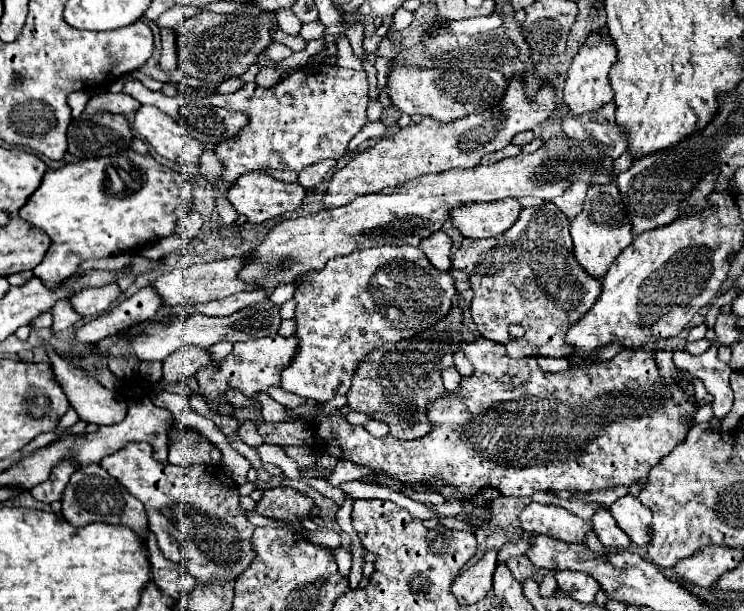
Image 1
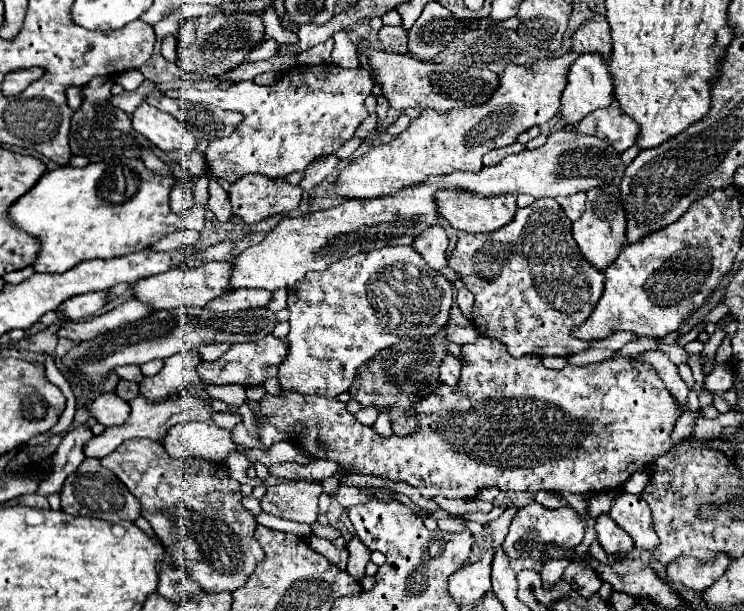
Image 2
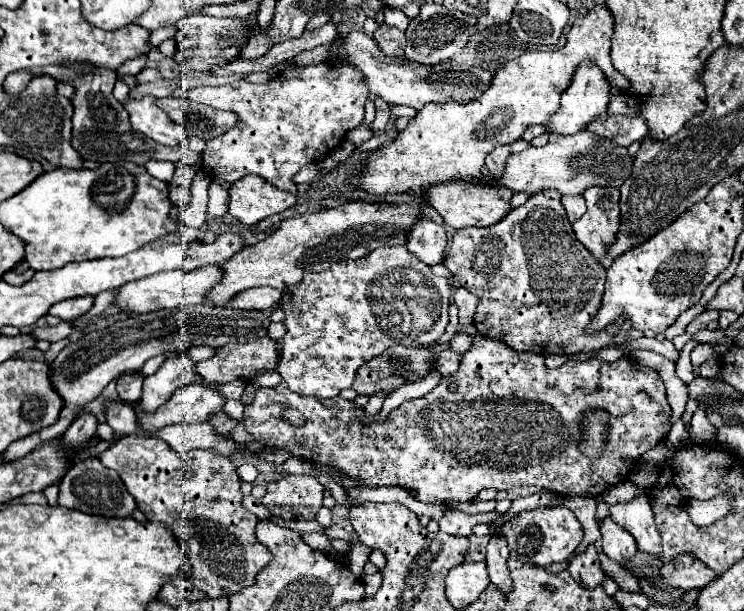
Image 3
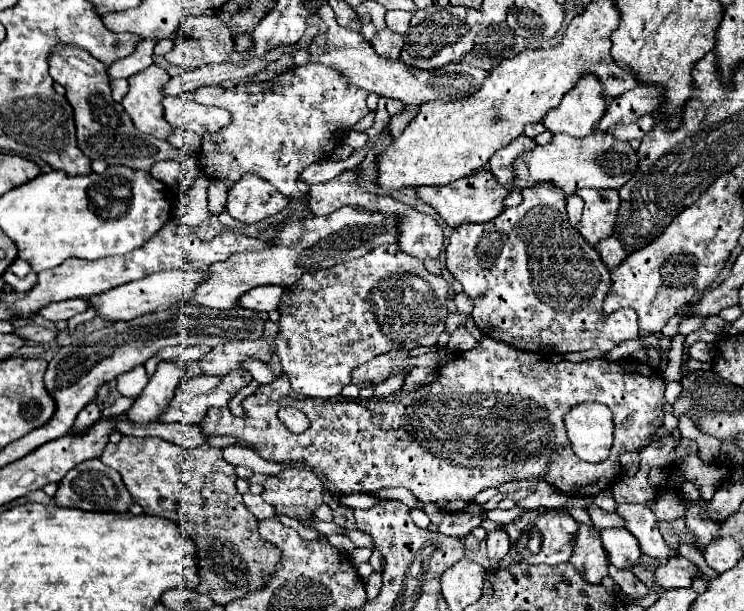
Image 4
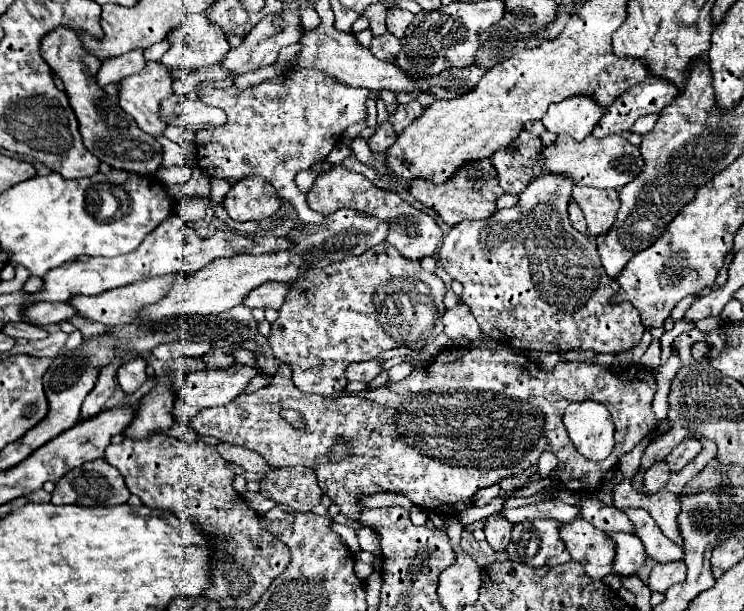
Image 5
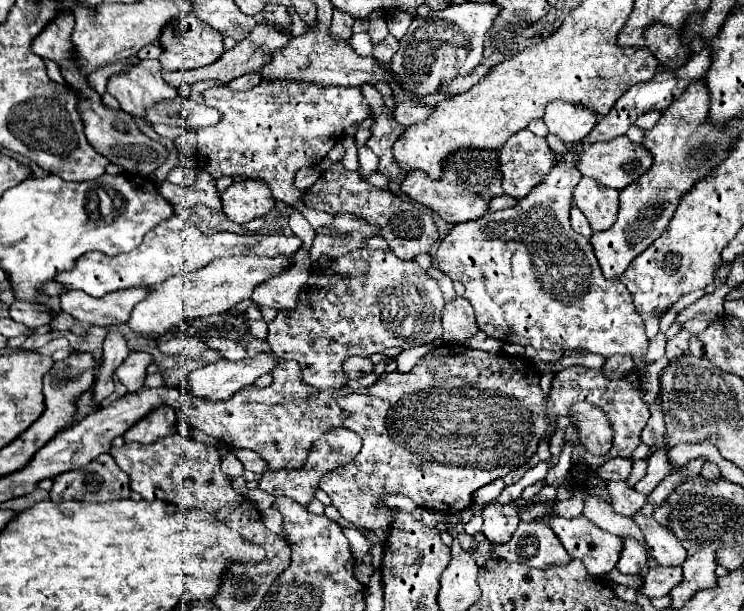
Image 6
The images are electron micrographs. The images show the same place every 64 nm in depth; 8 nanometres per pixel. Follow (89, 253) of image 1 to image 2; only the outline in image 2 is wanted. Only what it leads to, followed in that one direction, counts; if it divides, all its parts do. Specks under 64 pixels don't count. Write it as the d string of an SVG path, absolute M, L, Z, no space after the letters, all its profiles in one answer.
M140 158L96 162L84 168L60 166L52 172L46 172L28 194L24 194L20 200L16 200L16 204L12 204L10 218L14 220L16 228L36 236L42 242L42 250L38 254L34 270L42 274L44 272L60 274L84 260L94 258L106 260L130 252L140 252L158 242L160 238L182 230L184 224L180 222L180 216L172 210L170 200L170 192L174 186L176 186L174 176L162 176L146 168Z

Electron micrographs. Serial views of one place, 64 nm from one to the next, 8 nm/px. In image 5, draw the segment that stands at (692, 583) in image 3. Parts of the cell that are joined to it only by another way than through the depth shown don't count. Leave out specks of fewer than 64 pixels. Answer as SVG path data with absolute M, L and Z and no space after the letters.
M684 560L668 562L668 564L656 564L650 574L650 590L652 592L666 592L670 586L686 580L686 564Z

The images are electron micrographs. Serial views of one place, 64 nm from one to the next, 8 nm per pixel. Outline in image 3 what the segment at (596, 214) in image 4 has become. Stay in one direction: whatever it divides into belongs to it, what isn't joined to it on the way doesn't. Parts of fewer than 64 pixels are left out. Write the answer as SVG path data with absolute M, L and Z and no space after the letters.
M588 188L584 192L586 198L586 214L574 222L574 234L576 238L588 248L588 252L592 252L592 256L596 256L596 260L604 260L606 258L606 248L608 244L612 244L612 240L616 240L616 232L620 228L620 196L618 196L618 188Z

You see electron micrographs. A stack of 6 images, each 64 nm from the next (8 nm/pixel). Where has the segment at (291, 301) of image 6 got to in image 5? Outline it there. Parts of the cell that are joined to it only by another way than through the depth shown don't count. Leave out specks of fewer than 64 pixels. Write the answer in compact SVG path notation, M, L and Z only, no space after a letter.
M276 282L262 284L260 288L254 288L246 296L244 306L248 306L248 308L262 308L262 310L266 310L266 308L278 310L282 306L284 296L288 294L288 290L290 290L290 284L276 284Z

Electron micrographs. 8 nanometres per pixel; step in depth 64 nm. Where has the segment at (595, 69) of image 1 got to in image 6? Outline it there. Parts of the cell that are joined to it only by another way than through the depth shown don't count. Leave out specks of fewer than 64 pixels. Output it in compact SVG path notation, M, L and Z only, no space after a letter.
M550 102L542 120L550 134L556 134L562 142L580 142L594 128L598 114L578 104Z

